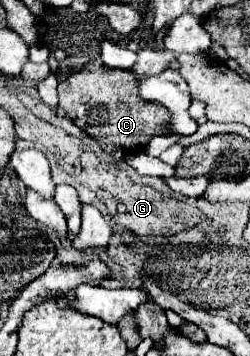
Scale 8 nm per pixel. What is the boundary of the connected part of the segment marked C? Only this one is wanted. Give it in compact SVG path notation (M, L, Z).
M101 59L89 61L81 71L73 73L57 87L59 107L73 119L75 125L93 135L105 153L115 153L117 149L135 151L145 149L151 137L165 135L169 129L171 113L159 103L147 103L137 93L137 81L131 71L115 69L103 65Z

